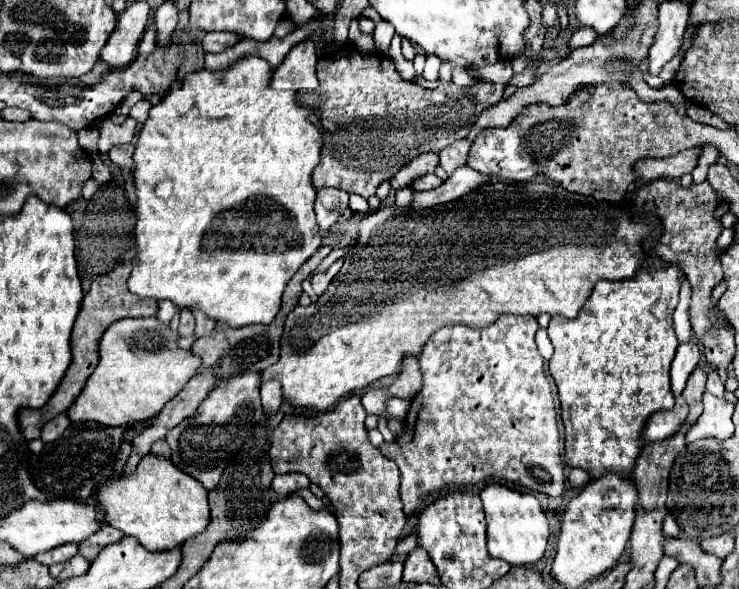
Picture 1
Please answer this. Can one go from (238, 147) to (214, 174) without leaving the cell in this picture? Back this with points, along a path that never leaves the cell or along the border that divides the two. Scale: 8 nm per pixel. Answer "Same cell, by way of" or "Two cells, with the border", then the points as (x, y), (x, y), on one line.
Same cell, by way of (226, 160)

